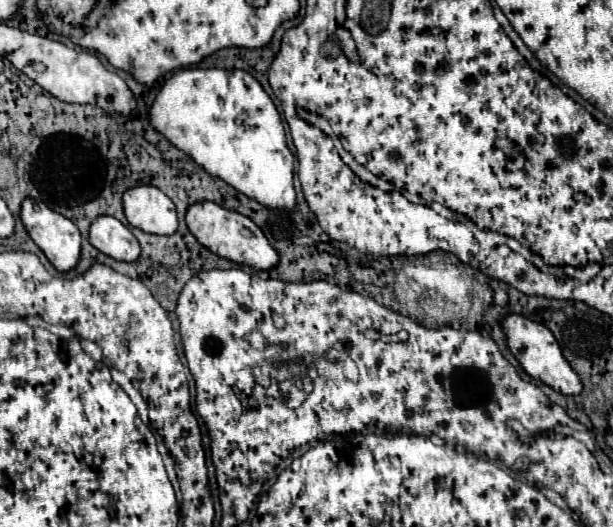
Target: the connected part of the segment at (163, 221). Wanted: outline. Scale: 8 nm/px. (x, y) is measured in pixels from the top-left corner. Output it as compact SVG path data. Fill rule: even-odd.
M136 186L124 192L124 212L134 228L150 234L174 234L178 230L174 202L154 186Z

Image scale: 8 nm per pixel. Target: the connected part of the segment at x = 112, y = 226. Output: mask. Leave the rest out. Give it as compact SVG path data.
M100 216L92 222L90 244L102 254L122 262L136 262L140 256L138 240L114 216Z

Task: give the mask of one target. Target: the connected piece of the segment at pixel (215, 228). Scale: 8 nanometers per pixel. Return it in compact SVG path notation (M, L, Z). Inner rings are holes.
M198 202L188 208L186 224L202 246L206 246L208 250L212 250L214 254L218 254L226 260L246 264L256 270L270 270L280 262L278 252L270 246L264 232L250 218L246 218L234 210L226 210L214 202ZM240 230L252 230L252 236L242 236Z

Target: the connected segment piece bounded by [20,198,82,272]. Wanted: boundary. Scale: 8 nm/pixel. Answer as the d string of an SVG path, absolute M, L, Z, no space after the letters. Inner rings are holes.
M26 198L22 204L22 214L20 214L30 238L38 244L38 248L46 254L46 258L50 260L50 264L58 270L58 272L68 272L72 270L78 262L80 262L80 244L82 244L82 236L78 226L74 226L74 222L70 222L68 218L64 218L62 214L50 210L44 202L36 202Z

